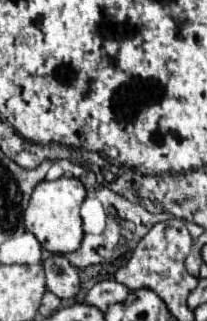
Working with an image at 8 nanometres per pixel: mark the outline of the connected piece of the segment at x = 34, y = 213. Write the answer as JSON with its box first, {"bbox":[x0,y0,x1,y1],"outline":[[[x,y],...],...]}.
{"bbox":[25,178,87,254],"outline":[[[59,178],[53,182],[43,180],[31,194],[29,208],[25,210],[25,228],[35,234],[41,246],[53,254],[69,254],[81,246],[81,202],[87,192],[79,178]]]}

